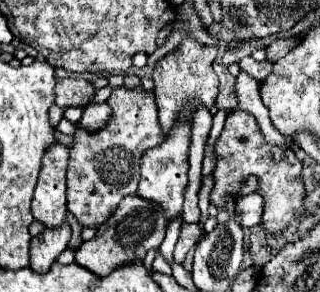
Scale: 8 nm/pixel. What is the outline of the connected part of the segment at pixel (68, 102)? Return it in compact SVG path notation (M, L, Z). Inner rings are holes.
M69 77L69 79L57 79L55 83L55 103L59 107L71 107L71 105L87 105L93 97L93 87L85 79Z

